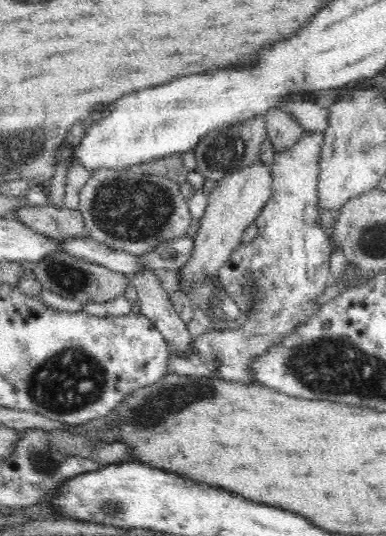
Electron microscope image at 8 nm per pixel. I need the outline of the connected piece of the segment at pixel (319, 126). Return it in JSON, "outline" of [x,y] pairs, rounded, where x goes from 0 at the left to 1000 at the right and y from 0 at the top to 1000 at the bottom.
{"outline":[[[744,187],[720,192],[710,201],[751,209],[795,246],[837,248],[850,237],[852,201],[829,200],[819,190]]]}

